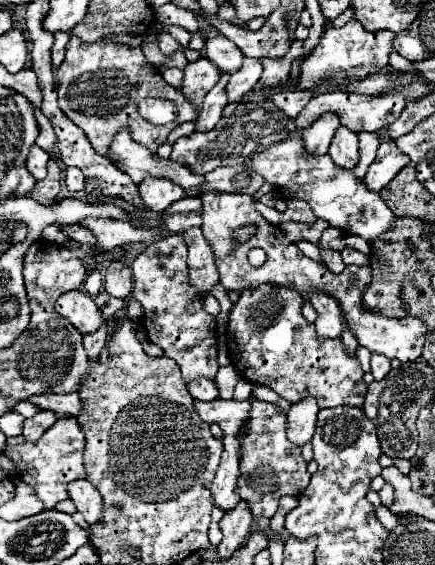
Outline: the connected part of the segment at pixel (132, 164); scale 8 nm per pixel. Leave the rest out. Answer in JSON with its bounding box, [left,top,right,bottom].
[110,131,204,191]

